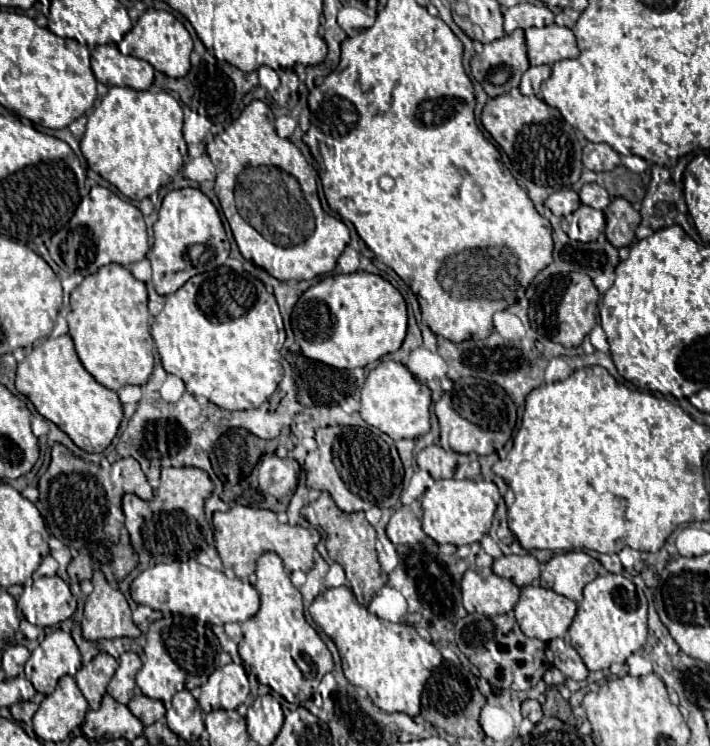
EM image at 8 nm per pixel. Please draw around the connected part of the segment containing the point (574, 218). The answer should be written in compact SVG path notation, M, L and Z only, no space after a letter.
M581 205L569 217L563 219L563 231L572 240L588 243L595 241L605 229L605 215L599 209Z

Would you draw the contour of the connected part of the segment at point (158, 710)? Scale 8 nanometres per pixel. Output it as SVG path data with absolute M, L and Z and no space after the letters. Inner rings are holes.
M137 691L137 695L127 703L127 707L131 709L131 713L135 717L139 717L143 721L143 725L153 725L155 721L163 719L165 715L165 707L161 701L157 699L151 699L151 697L145 697L143 693Z

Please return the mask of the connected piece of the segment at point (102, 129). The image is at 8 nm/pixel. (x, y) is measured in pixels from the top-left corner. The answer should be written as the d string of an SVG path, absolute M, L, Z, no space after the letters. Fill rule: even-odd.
M111 87L105 97L101 97L101 103L93 109L87 121L87 131L81 139L81 153L87 159L89 167L99 173L103 179L107 179L111 185L115 185L125 197L141 201L157 193L157 189L179 175L187 143L181 133L183 127L183 109L179 101L169 95L167 91L135 91L129 87Z

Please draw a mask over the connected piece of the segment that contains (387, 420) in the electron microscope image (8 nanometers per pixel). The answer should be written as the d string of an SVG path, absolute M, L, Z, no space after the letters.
M381 361L367 377L361 389L361 417L387 433L393 441L397 439L417 439L429 433L429 409L431 391L427 385L419 383L403 363Z

